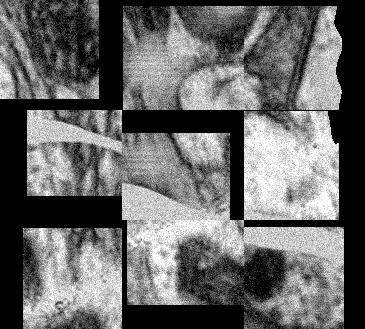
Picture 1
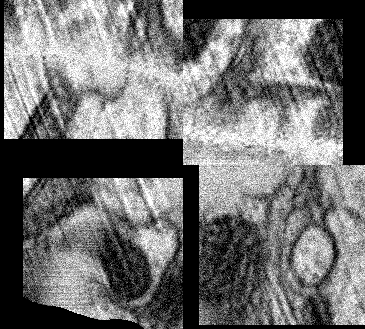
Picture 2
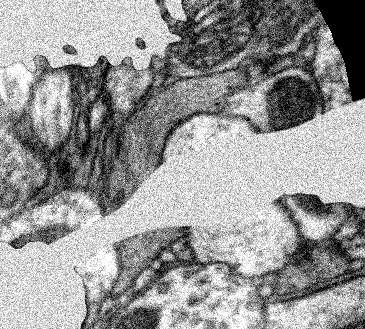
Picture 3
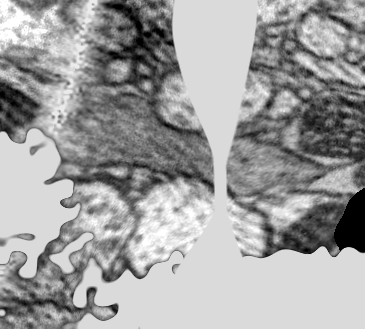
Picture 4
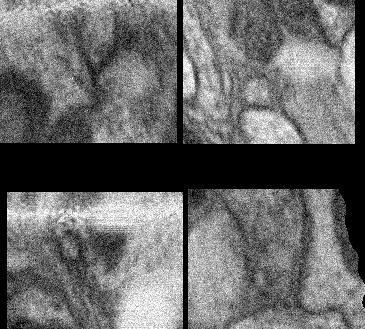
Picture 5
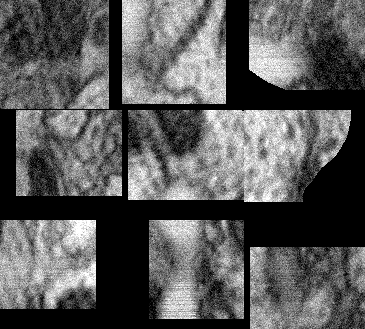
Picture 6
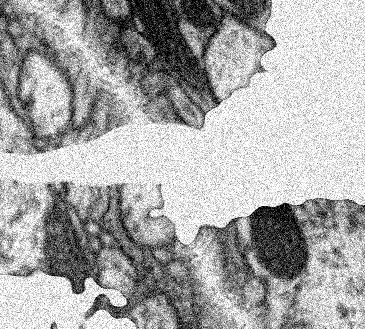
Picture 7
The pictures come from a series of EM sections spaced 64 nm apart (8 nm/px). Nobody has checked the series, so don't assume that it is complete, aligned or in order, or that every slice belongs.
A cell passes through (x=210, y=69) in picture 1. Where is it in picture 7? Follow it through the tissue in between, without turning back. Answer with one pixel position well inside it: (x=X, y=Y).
(x=237, y=64)

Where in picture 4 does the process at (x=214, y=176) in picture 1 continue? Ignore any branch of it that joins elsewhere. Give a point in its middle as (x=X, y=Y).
(x=142, y=177)

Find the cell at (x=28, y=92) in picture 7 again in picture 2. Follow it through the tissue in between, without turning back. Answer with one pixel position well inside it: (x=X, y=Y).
(x=311, y=257)

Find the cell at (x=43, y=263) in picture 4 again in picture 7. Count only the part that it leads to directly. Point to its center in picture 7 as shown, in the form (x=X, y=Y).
(x=333, y=267)

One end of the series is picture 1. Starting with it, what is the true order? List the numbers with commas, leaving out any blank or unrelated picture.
1, 2, 3, 4, 5, 6, 7

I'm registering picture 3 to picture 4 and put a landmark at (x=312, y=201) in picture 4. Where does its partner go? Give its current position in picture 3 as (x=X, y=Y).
(x=261, y=93)

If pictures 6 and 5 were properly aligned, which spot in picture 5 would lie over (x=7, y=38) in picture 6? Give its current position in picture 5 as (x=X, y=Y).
(x=239, y=36)

